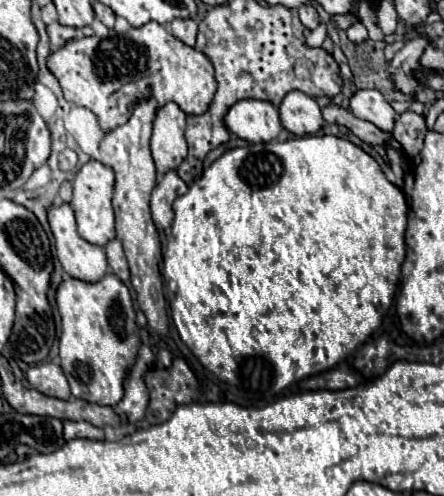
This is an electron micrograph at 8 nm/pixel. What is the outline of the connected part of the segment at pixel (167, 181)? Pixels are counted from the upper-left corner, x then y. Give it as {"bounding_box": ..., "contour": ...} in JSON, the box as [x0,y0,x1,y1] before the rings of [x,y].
{"bounding_box":[151,170,187,230],"contour":[[[169,170],[159,178],[153,194],[151,194],[151,216],[157,230],[165,230],[173,222],[173,200],[187,192],[187,184],[177,176],[175,170]]]}

